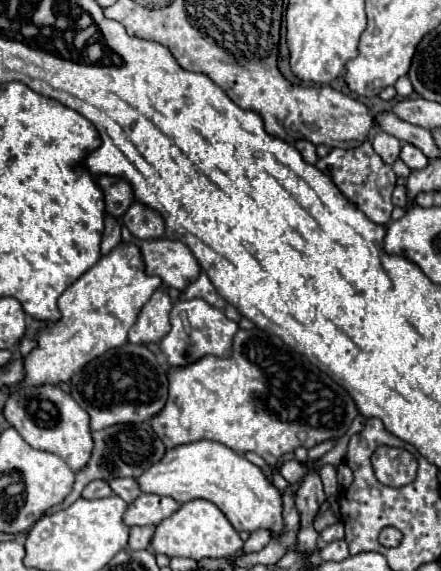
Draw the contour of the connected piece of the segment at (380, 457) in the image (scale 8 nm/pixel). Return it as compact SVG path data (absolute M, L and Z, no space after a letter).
M378 447L372 453L372 467L376 479L388 487L404 487L414 481L418 461L412 453L396 447Z

